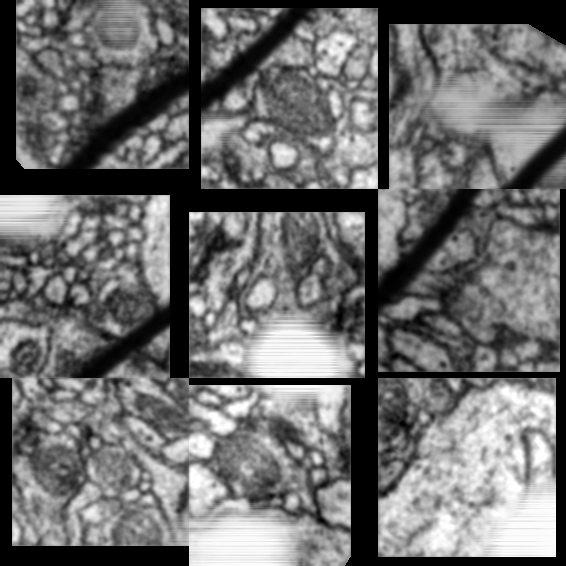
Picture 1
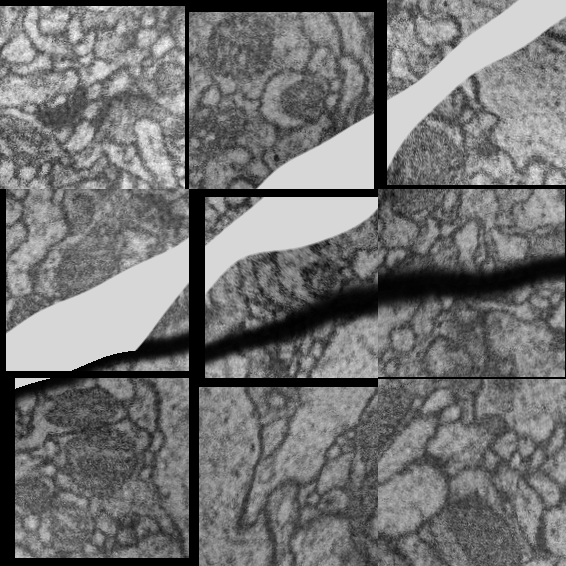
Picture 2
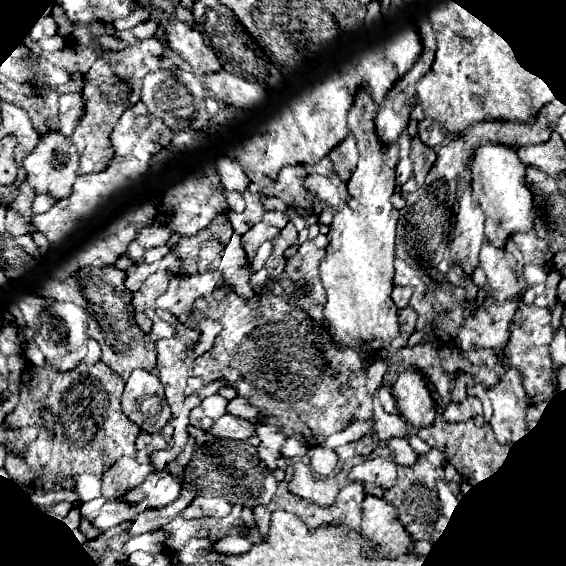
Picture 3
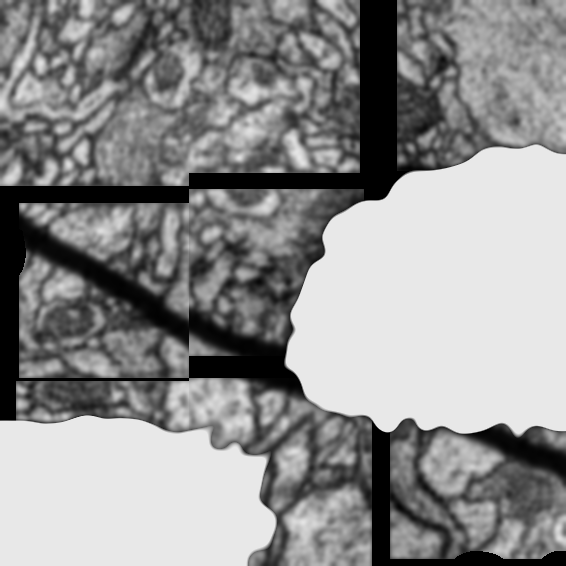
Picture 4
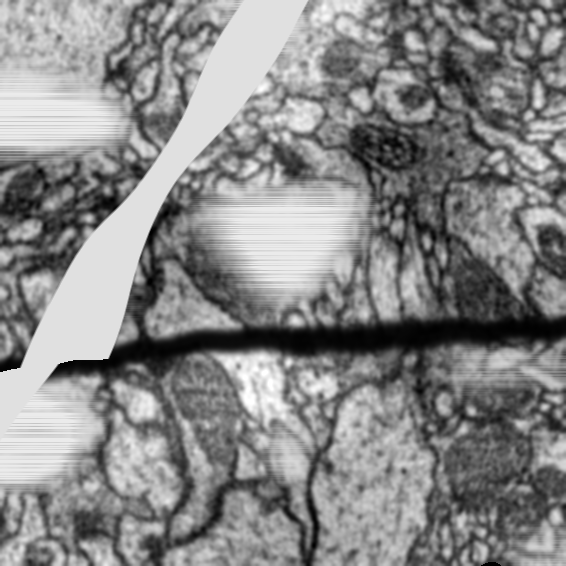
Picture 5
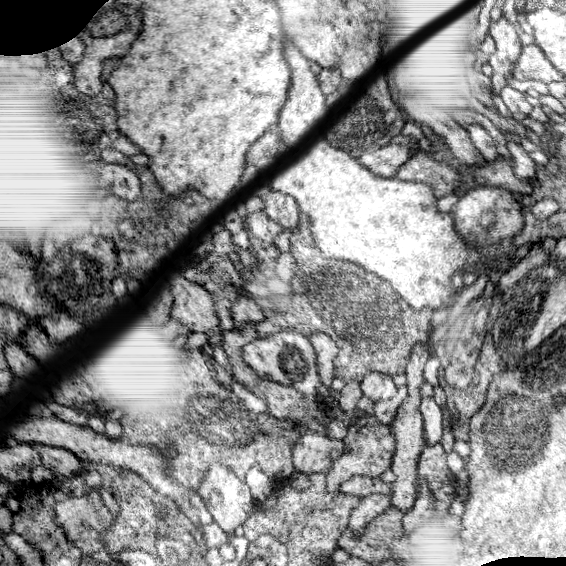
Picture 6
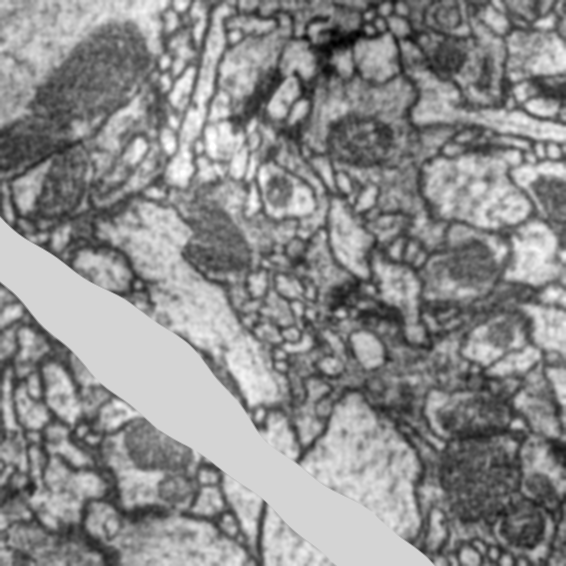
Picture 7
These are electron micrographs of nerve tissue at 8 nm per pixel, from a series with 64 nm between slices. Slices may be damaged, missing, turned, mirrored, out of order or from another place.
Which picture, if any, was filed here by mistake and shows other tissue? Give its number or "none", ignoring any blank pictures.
none

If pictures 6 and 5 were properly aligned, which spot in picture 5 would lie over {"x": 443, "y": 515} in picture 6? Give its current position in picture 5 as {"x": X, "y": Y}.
{"x": 139, "y": 38}

